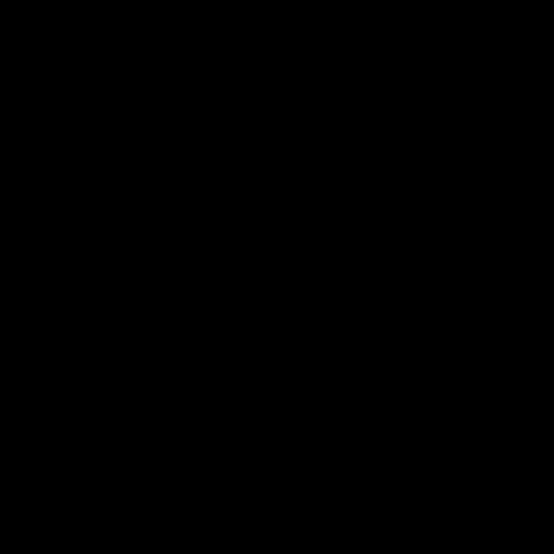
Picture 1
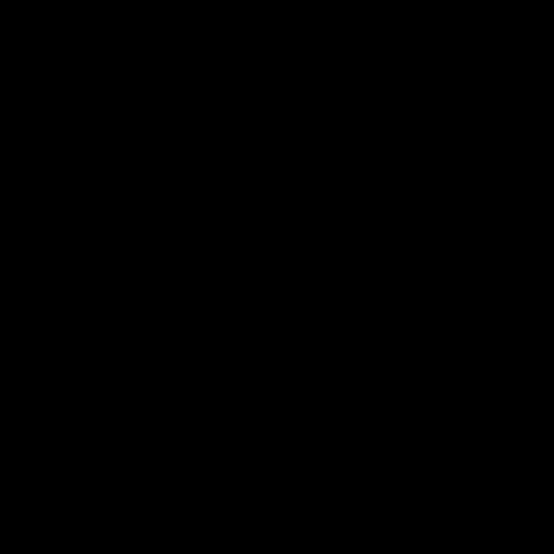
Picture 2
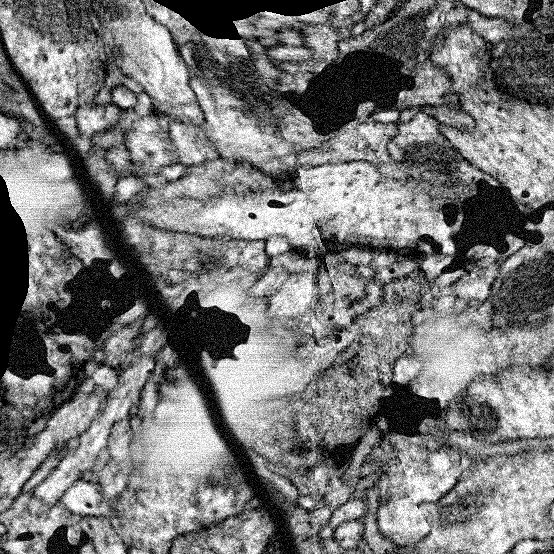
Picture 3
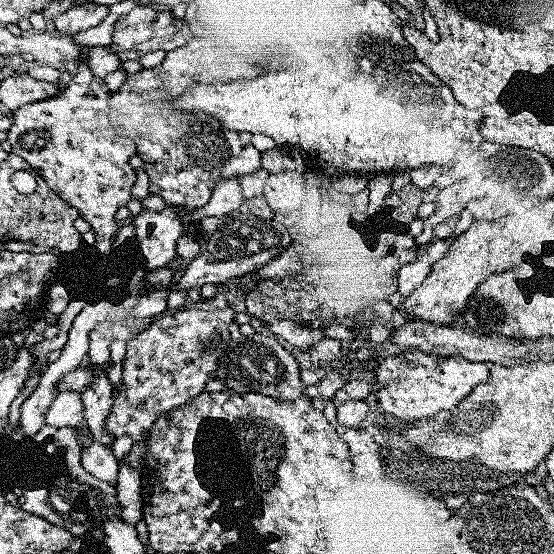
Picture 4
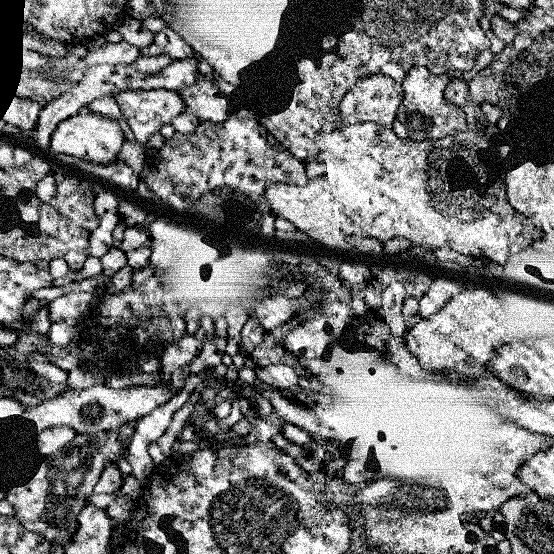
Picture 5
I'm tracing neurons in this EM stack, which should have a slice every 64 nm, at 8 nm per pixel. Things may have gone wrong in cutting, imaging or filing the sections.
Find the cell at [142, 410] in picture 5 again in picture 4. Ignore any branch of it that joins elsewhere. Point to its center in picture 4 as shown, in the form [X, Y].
[78, 380]

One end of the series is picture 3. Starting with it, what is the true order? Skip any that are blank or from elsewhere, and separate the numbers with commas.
3, 4, 5

